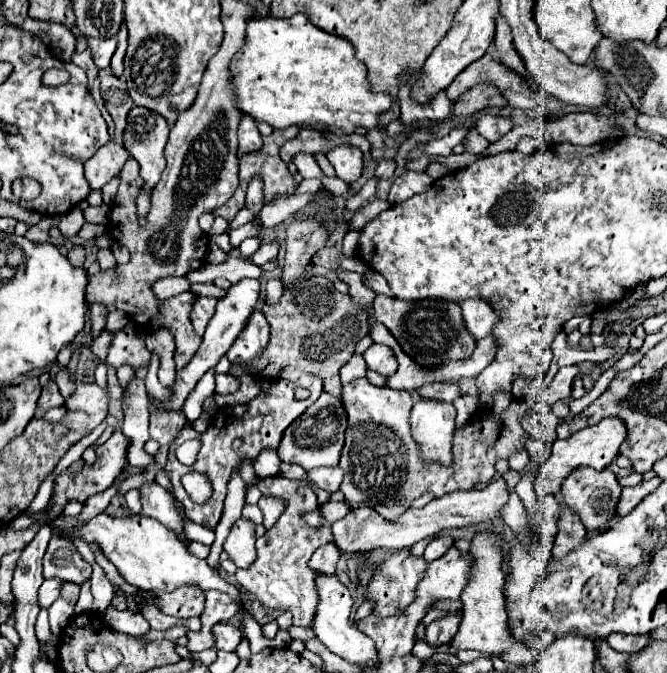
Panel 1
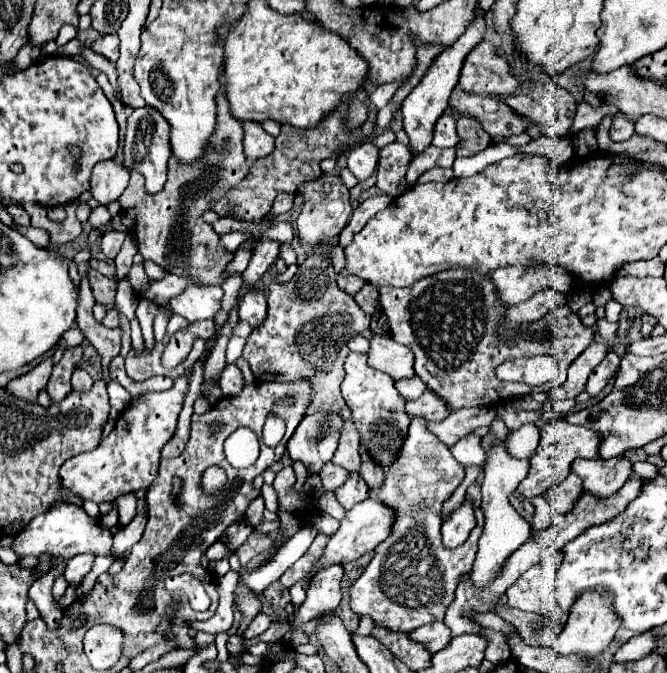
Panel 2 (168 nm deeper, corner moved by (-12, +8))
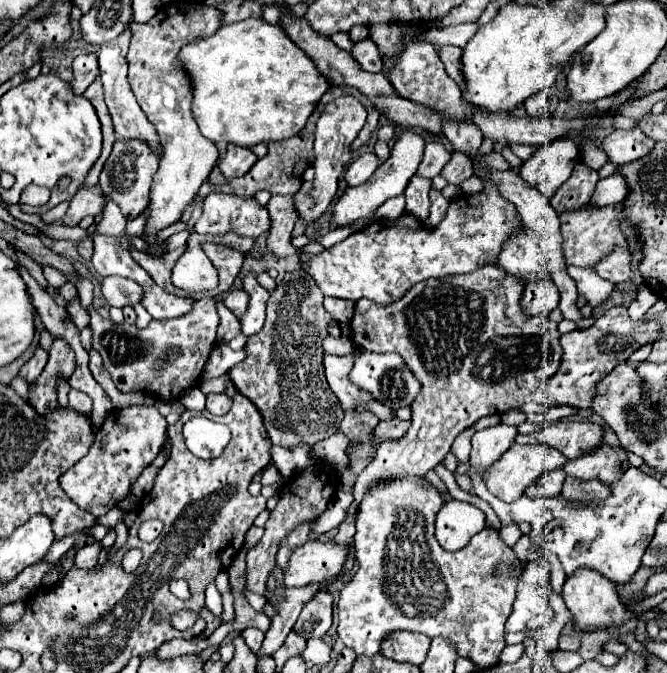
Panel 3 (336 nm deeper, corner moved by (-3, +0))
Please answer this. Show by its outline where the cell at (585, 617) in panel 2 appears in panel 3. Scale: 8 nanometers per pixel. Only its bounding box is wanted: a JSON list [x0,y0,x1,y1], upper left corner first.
[563,568,635,634]

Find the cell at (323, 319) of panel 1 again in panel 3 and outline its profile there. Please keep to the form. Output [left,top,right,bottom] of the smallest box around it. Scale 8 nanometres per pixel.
[229,270,343,448]

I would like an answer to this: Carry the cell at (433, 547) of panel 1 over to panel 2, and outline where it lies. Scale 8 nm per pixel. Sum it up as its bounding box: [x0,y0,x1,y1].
[442,502,476,548]

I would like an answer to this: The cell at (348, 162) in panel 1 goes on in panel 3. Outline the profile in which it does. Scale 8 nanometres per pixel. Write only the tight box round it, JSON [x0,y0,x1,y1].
[345,154,379,186]

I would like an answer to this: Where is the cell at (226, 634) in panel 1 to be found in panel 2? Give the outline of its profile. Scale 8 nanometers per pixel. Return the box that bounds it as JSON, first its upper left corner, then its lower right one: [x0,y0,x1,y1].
[244,612,270,638]

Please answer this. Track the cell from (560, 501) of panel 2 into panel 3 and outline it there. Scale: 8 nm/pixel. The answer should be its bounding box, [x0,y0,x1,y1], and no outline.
[525,468,565,498]

